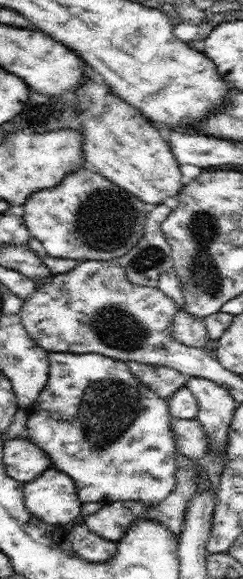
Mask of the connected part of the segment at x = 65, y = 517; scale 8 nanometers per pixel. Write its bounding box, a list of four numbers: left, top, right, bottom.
[24,467,82,526]

